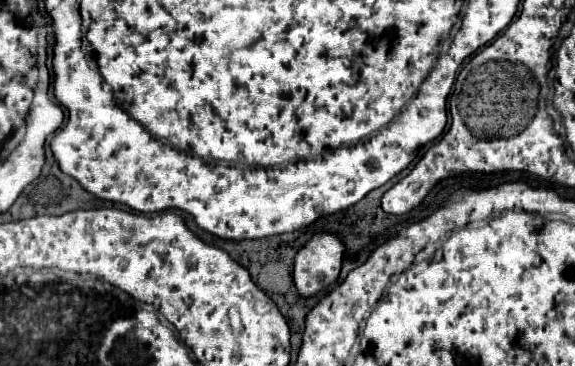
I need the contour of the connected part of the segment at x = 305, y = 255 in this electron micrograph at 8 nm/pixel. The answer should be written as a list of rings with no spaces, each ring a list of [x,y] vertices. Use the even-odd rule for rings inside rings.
[[[334,233],[314,235],[294,259],[294,285],[300,297],[314,297],[336,283],[344,245]]]

